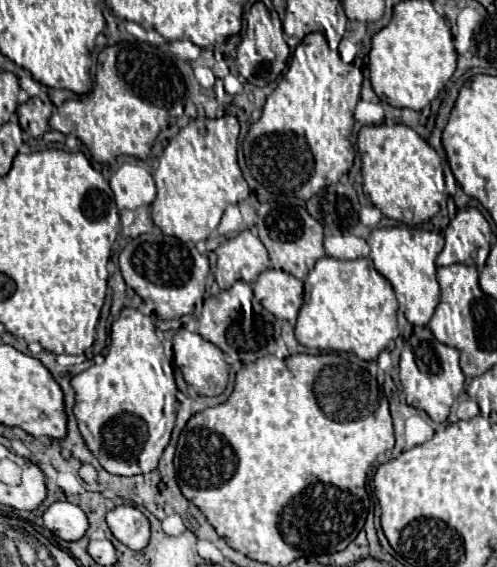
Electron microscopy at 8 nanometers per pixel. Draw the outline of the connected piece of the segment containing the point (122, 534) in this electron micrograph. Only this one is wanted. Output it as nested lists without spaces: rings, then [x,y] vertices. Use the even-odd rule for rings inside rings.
[[[124,505],[124,507],[110,509],[106,515],[106,523],[112,535],[134,551],[146,547],[150,539],[150,523],[136,507]]]

